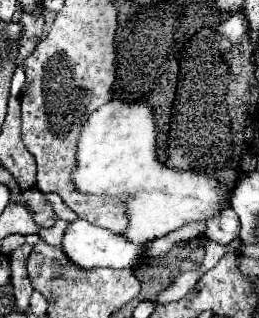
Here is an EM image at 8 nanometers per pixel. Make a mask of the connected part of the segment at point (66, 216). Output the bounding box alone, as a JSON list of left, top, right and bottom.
[47,195,77,223]

